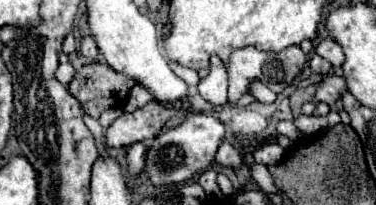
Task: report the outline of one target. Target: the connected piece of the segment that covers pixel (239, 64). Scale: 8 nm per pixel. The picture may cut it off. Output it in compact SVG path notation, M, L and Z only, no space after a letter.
M297 45L287 47L279 53L259 51L255 47L243 47L239 51L233 51L229 57L229 65L227 65L227 71L229 71L229 103L235 105L239 101L239 97L247 93L247 87L251 87L251 79L259 79L261 83L269 85L271 91L281 93L301 73L305 59L307 59L307 55Z

